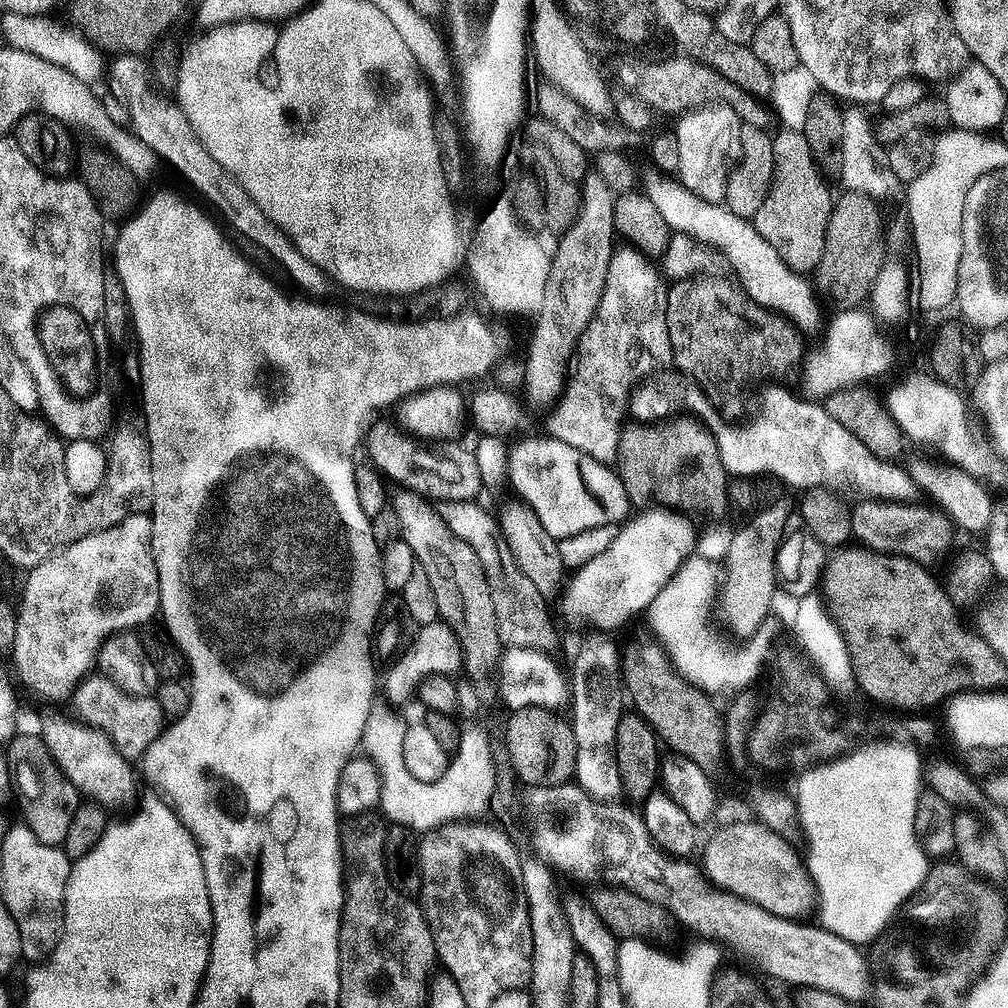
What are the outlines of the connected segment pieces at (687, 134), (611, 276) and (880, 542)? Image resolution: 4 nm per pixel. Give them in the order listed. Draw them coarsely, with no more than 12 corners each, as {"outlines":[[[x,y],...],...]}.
{"outlines":[[[725,104],[674,126],[678,180],[719,204],[742,121]],[[609,258],[547,435],[605,466],[630,397],[672,364],[665,281]],[[864,498],[851,535],[875,552],[932,566],[954,525],[931,503]]]}

